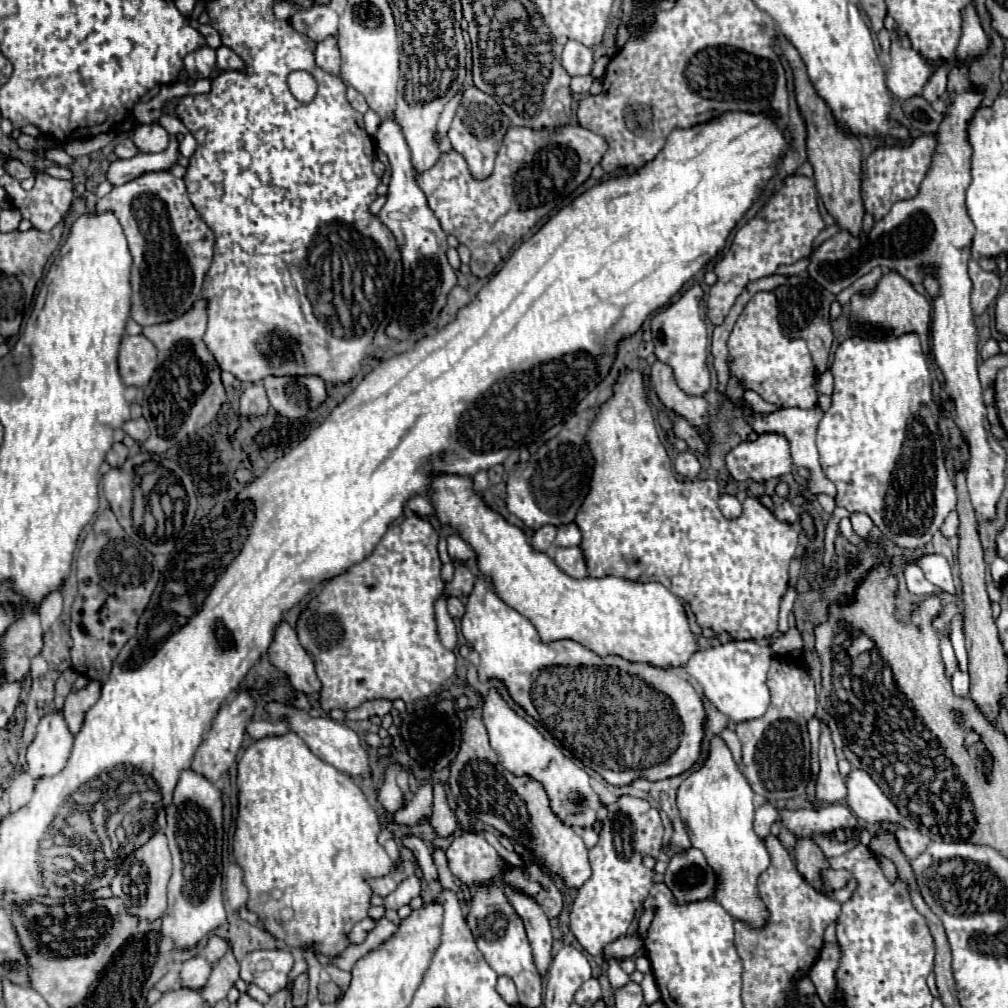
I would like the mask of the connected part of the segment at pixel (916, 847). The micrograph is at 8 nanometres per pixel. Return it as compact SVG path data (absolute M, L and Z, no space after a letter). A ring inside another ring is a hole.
M901 829L901 831L895 831L895 837L899 841L899 847L901 851L909 857L909 859L915 859L917 855L921 855L929 843L929 839L925 835L921 835L919 831L913 831L913 829Z

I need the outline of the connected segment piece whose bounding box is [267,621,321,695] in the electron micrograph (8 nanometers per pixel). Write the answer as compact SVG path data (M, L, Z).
M281 621L275 627L273 643L267 649L267 659L273 667L289 677L295 689L307 695L321 691L321 683L315 675L315 663L299 645L297 635L287 621Z

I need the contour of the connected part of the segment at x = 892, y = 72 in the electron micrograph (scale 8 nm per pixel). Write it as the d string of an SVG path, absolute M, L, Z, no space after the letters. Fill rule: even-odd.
M907 37L891 41L891 69L887 73L887 87L899 99L919 95L931 77L931 65L911 47Z

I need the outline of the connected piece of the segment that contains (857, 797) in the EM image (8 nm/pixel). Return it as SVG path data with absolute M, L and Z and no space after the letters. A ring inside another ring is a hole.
M851 769L845 777L847 803L853 813L867 823L901 823L897 807L883 795L879 785L867 775L867 771Z

